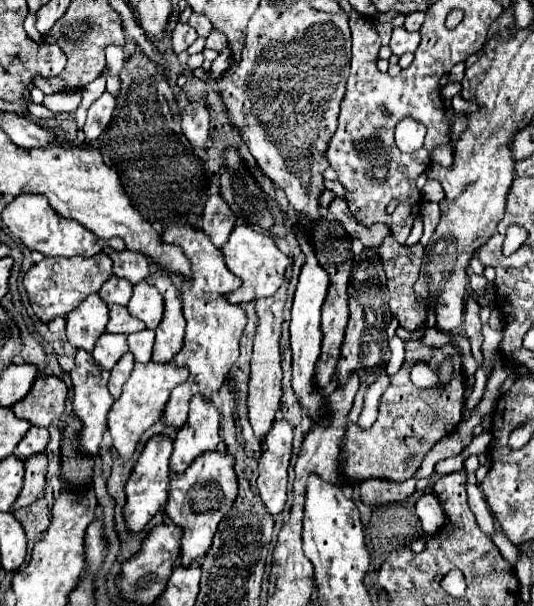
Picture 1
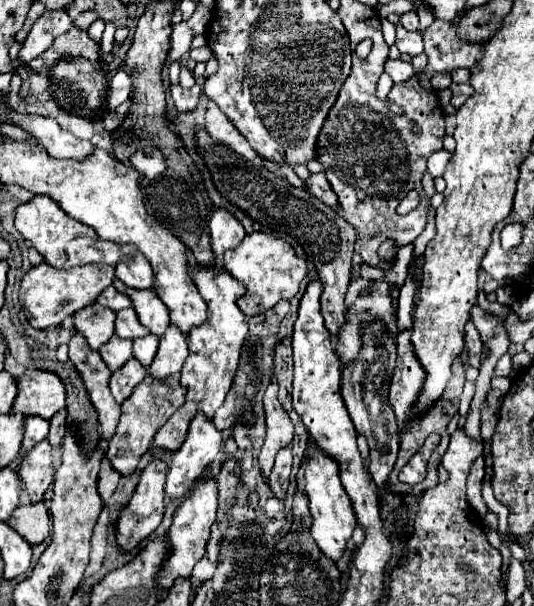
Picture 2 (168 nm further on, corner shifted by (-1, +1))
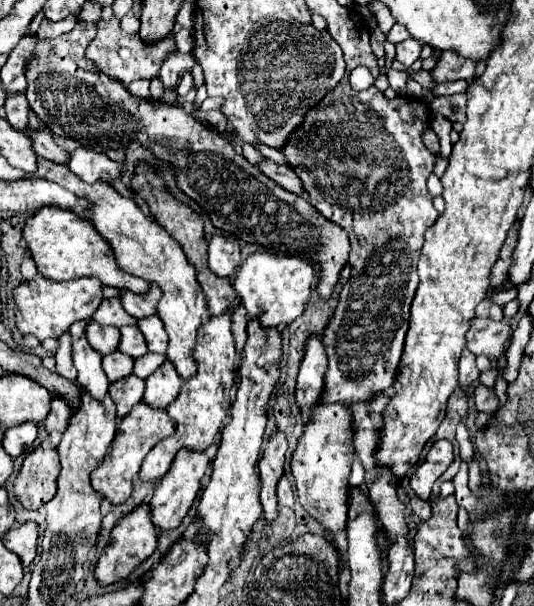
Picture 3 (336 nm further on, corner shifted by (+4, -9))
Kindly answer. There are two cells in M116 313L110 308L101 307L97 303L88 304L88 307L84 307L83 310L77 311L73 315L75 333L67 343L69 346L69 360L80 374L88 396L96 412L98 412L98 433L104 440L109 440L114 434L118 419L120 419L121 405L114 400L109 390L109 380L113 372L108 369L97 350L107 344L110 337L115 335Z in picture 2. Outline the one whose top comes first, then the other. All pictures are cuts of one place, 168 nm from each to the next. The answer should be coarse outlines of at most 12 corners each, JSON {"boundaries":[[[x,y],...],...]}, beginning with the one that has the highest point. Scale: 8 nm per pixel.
{"boundaries":[[[90,303],[74,331],[97,351],[115,335],[116,313]],[[80,333],[67,345],[98,412],[98,433],[109,440],[121,405],[109,390],[113,372]]]}

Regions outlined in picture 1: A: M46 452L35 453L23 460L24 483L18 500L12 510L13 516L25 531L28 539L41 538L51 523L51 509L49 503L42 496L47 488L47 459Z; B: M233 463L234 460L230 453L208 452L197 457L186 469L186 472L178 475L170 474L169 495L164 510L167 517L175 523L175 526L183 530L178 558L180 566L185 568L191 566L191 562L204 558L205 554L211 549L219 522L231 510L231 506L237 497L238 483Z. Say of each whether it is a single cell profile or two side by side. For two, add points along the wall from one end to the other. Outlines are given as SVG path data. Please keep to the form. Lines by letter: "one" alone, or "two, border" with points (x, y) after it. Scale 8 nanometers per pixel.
A: two, border (41, 496), (26, 506), (13, 509)
B: one

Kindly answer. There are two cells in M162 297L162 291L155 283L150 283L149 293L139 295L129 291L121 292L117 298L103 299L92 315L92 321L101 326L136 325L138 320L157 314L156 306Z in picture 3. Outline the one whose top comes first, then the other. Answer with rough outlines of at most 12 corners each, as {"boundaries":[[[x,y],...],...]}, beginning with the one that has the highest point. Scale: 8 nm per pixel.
{"boundaries":[[[150,283],[149,293],[121,292],[125,311],[137,320],[157,314],[162,291]],[[121,295],[103,299],[91,320],[119,329],[138,323]]]}

